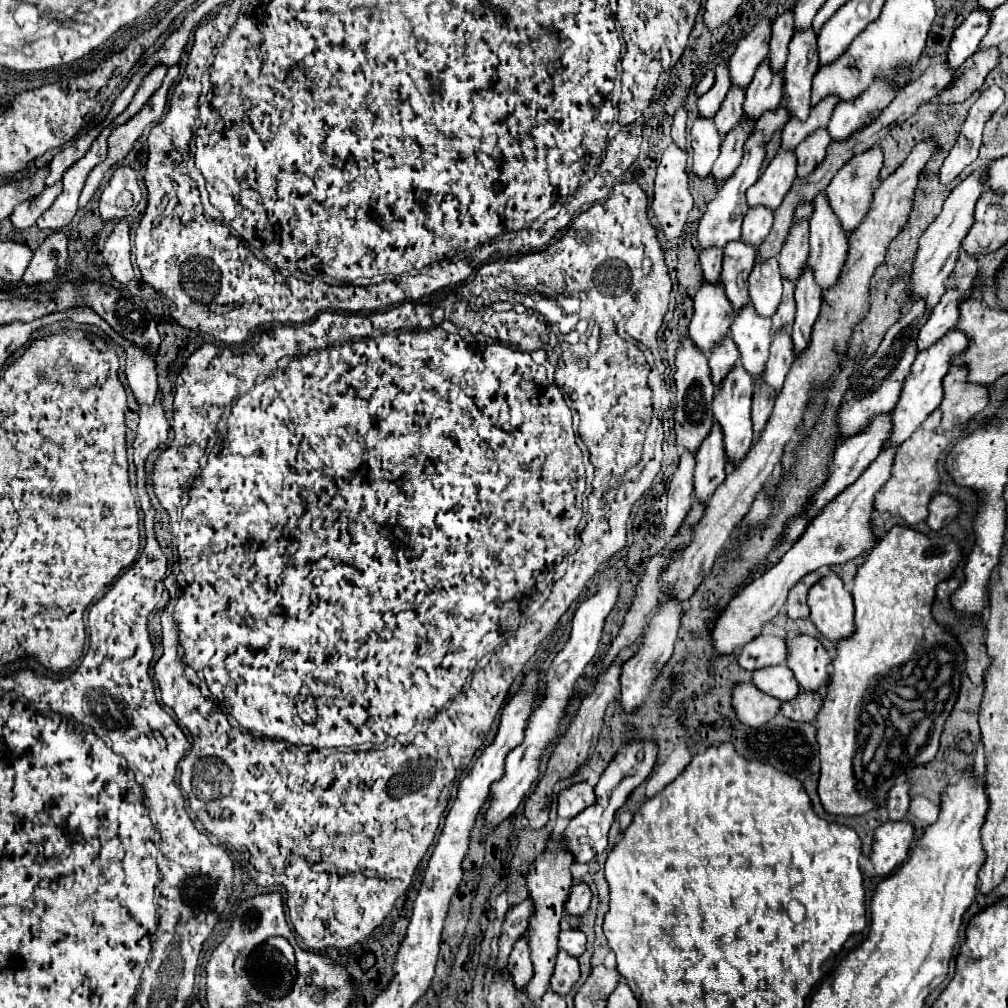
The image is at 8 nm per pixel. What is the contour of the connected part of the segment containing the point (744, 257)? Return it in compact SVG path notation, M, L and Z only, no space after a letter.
M740 240L734 244L728 244L724 248L724 270L720 276L720 282L724 284L726 298L730 300L732 308L740 312L748 302L748 276L754 268L756 252L752 248L746 248Z

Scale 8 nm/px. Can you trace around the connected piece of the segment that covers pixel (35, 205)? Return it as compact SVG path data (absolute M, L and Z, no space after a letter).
M54 184L54 188L44 188L42 196L36 200L28 200L26 204L20 204L20 208L14 208L14 216L10 216L16 230L26 230L36 224L36 220L54 204L54 200L60 196L62 184Z

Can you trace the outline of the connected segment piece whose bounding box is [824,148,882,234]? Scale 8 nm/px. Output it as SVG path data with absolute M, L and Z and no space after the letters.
M874 148L874 150L866 150L858 156L854 156L850 162L846 162L838 174L832 178L832 182L828 184L826 188L826 198L830 202L830 208L832 212L838 216L840 220L840 226L842 230L848 234L852 232L854 228L858 228L862 224L862 220L866 218L870 206L872 206L872 196L874 196L874 190L872 190L872 182L878 178L878 172L882 168L882 150L880 148Z

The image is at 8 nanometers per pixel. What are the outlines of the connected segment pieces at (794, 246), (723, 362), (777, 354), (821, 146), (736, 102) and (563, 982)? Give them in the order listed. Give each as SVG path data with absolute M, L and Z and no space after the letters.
M798 224L798 228L790 230L786 244L778 254L782 278L796 284L806 268L806 260L808 260L808 224Z
M730 336L726 340L722 340L722 344L718 344L718 346L720 348L714 348L714 352L710 352L710 356L708 356L708 364L712 370L712 384L716 388L720 388L726 374L738 362L738 348L736 348L734 340L730 340Z
M788 332L774 334L770 346L770 360L766 364L766 370L762 372L762 382L774 392L780 392L792 364L794 364L794 352L790 344L790 334Z
M816 132L814 136L810 136L810 140L802 142L802 146L798 146L794 150L794 154L798 158L798 176L800 178L810 176L818 168L818 164L826 158L828 144L830 144L828 132Z
M732 88L722 102L722 110L714 118L714 126L720 136L726 136L740 120L742 120L742 100L744 100L744 90L742 88Z
M560 950L556 956L556 968L550 980L550 986L554 992L566 996L570 992L570 988L578 982L580 978L580 964L574 956L570 956L568 952Z

